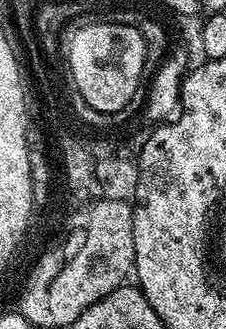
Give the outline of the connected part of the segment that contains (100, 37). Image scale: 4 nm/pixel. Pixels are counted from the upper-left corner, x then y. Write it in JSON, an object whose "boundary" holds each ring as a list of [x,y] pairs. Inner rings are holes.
{"boundary":[[[87,24],[84,28],[79,28],[71,36],[71,41],[66,41],[65,52],[67,56],[65,63],[71,72],[73,88],[80,92],[81,97],[93,108],[103,108],[106,112],[116,112],[119,105],[123,106],[123,101],[131,94],[135,86],[135,79],[138,74],[142,74],[145,66],[146,50],[145,42],[142,41],[138,27],[132,24]]]}

